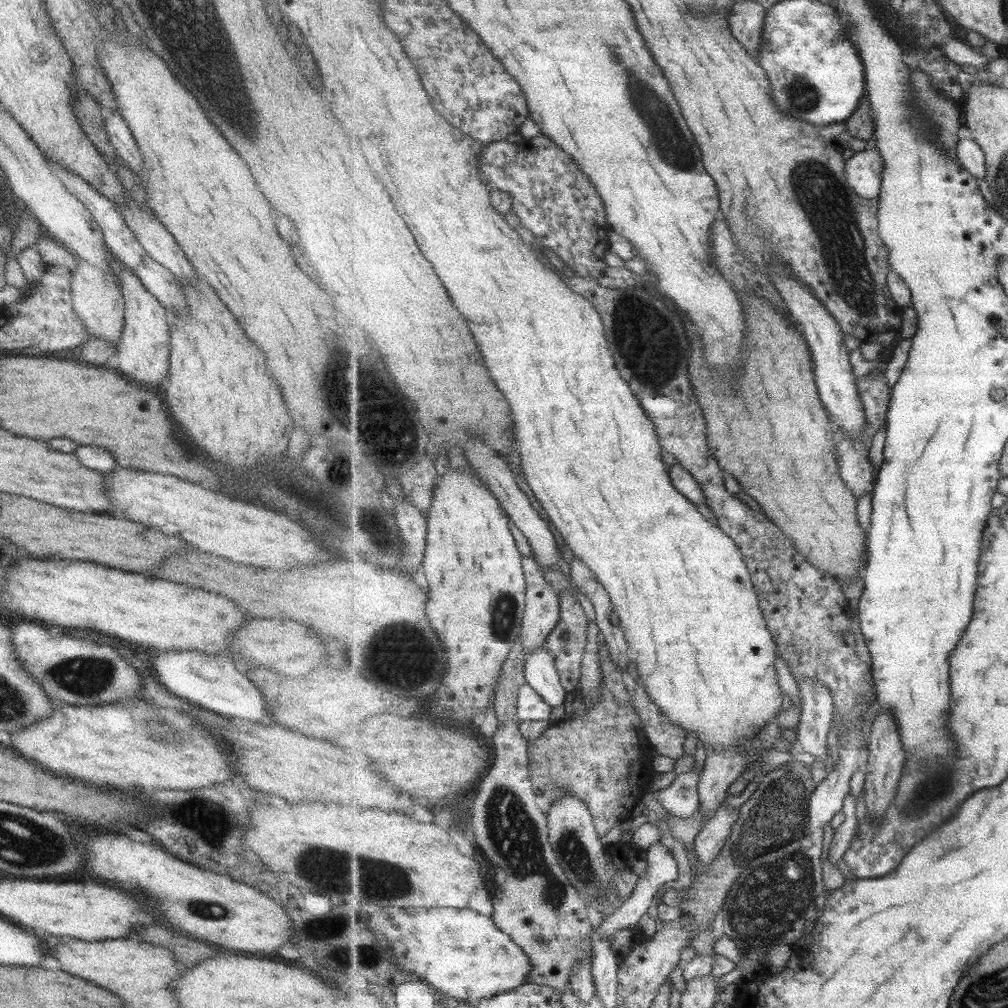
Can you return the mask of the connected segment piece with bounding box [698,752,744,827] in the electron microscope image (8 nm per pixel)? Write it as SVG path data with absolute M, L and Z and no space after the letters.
M738 752L731 754L709 753L705 760L705 775L699 779L700 810L705 824L724 806L731 784L744 772L744 758Z

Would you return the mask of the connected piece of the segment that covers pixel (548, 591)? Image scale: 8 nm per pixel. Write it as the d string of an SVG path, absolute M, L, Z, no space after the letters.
M524 556L522 565L526 580L526 613L519 639L522 640L524 654L529 655L533 654L538 646L546 643L547 637L557 626L561 616L561 605L557 591L545 578L540 564L533 557Z

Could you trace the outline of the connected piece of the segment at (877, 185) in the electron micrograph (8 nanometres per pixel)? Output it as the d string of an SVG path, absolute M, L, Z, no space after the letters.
M865 149L848 161L848 182L862 197L874 199L880 196L884 177L884 156L879 149Z

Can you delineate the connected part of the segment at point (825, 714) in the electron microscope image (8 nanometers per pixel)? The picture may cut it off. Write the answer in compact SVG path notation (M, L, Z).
M810 678L799 682L799 690L802 696L802 708L800 712L800 720L798 727L799 749L812 754L815 759L812 762L810 769L813 775L813 780L817 783L823 782L830 773L827 770L827 736L831 732L831 724L833 724L834 716L834 698L831 691L822 684L816 681L816 678Z

